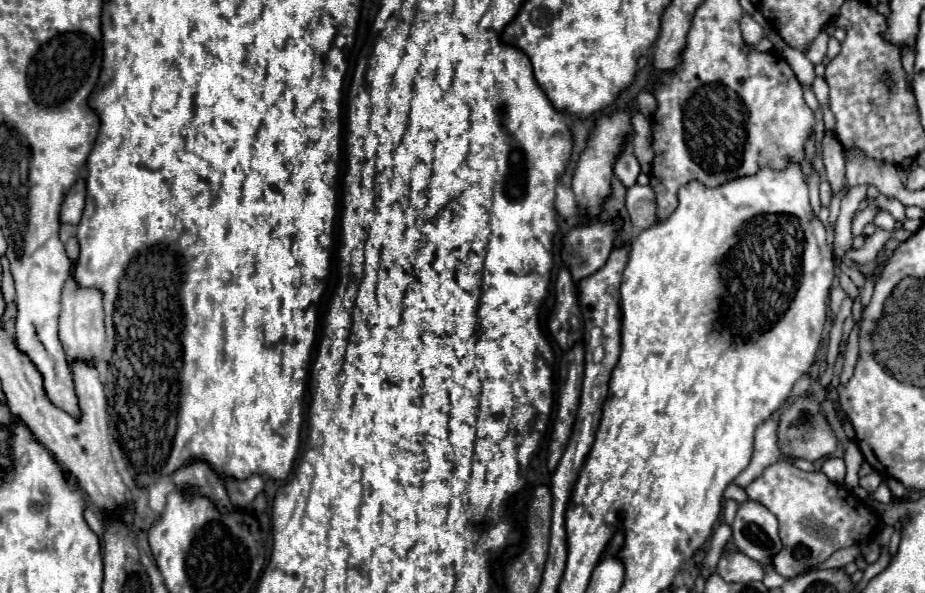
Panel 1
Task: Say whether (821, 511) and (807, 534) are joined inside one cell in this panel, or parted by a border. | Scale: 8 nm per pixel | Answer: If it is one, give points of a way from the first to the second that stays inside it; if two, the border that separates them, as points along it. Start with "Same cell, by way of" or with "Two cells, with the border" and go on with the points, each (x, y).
Same cell, by way of (818, 523)

